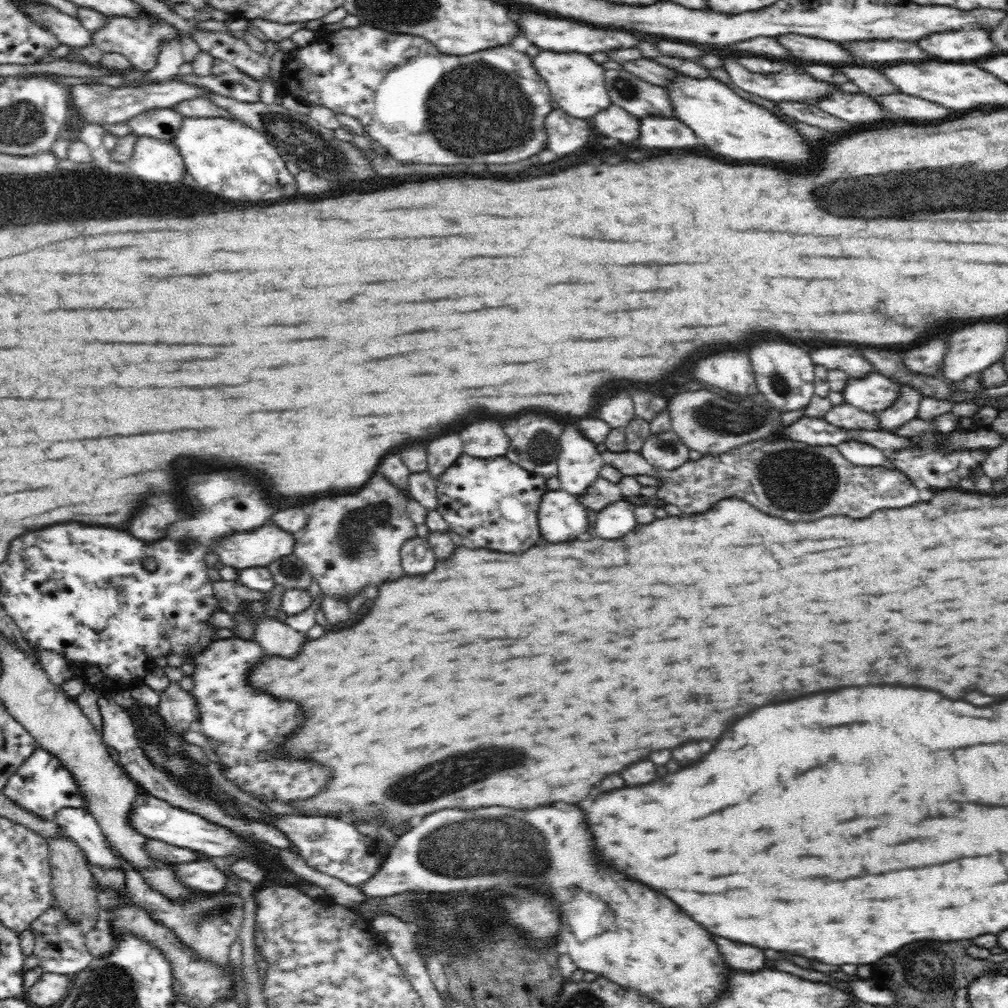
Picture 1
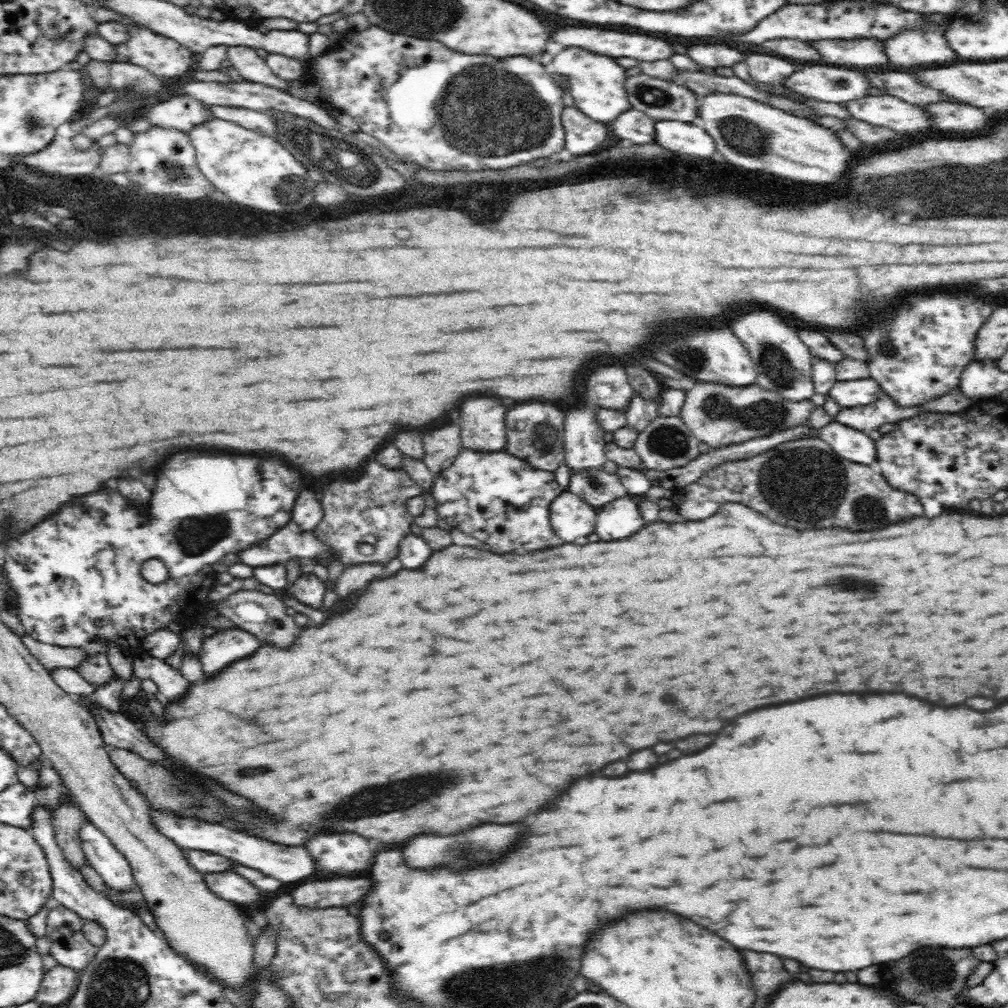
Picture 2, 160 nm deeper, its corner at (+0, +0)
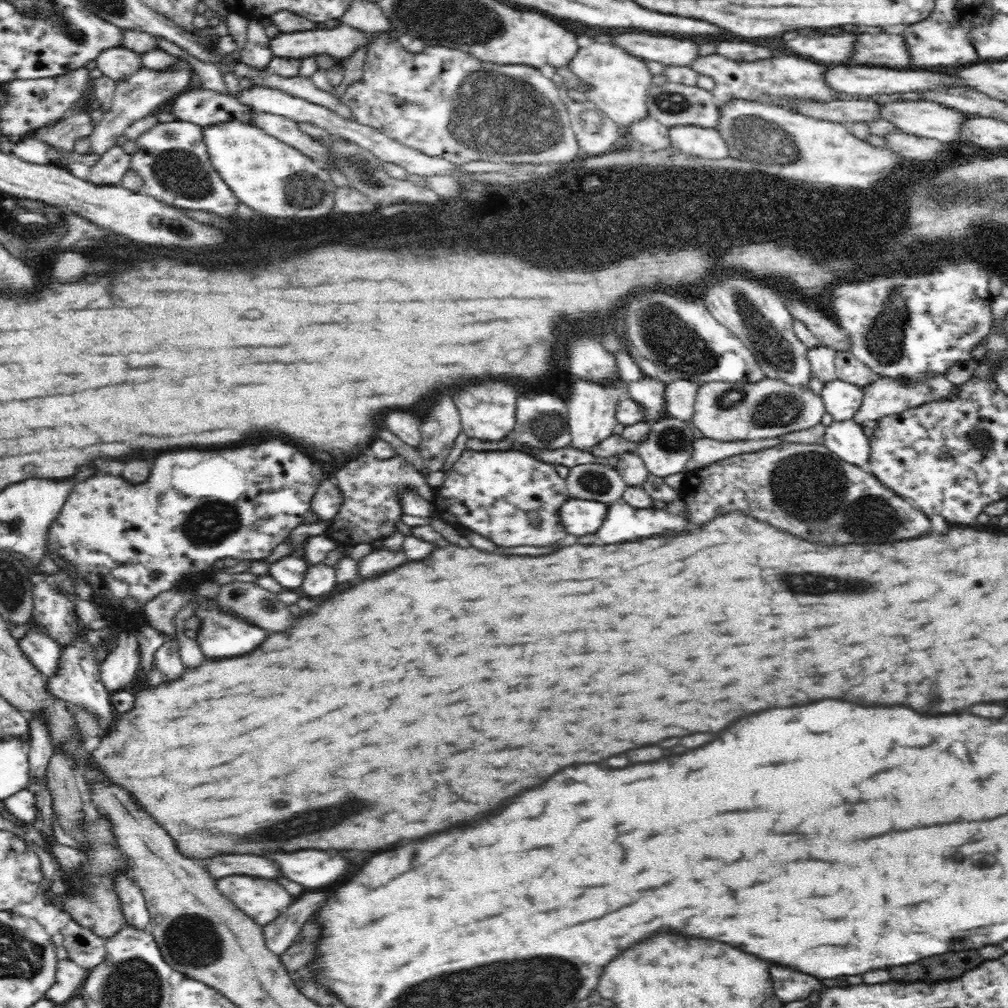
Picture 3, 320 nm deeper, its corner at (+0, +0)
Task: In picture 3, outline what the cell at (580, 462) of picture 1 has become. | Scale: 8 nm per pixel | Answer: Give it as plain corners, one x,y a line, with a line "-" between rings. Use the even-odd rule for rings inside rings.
576,379
572,386
570,400
567,403
566,425
570,436
569,444
579,452
592,453
592,450
608,439
617,425
615,419
615,406
617,402
627,397
627,383
618,380
616,384
602,386

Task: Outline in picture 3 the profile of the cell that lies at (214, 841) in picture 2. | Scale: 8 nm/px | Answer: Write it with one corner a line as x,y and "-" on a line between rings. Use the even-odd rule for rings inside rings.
274,850
264,852
264,856
278,868
284,878
308,888
328,886
348,870
346,860
342,860
340,856
328,856
322,850

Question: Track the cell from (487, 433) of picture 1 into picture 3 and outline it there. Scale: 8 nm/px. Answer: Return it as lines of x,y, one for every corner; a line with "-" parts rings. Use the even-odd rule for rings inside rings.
484,382
478,386
468,386
452,396
454,404
460,412
462,432
468,438
476,438
484,442
498,442
509,432
512,432
515,425
515,400
520,394
510,384
504,382

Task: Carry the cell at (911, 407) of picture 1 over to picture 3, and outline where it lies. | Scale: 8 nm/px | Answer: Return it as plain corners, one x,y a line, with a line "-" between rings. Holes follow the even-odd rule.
956,262
956,266
940,266
940,270
932,270
932,274
912,274
908,278
868,278
868,282
848,282
848,286
840,286
840,290
836,290
836,298
832,298
832,310
838,318
838,324
846,328
846,334
850,337
850,351
860,362
868,365
868,368
881,378
889,378
901,384
920,384
934,376
946,377
952,366
956,366
958,362
974,360
972,354
976,346
995,326
994,313
992,313
993,297
988,286
988,274
982,266
976,266
976,262

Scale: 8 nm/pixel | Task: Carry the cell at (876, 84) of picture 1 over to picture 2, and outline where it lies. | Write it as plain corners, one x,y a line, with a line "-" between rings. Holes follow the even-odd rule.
888,72
882,76
882,86
884,86
884,94
914,105
922,106
940,99
952,101
951,98
944,97
943,94
937,94
935,90
922,87
915,78
912,78
910,72

